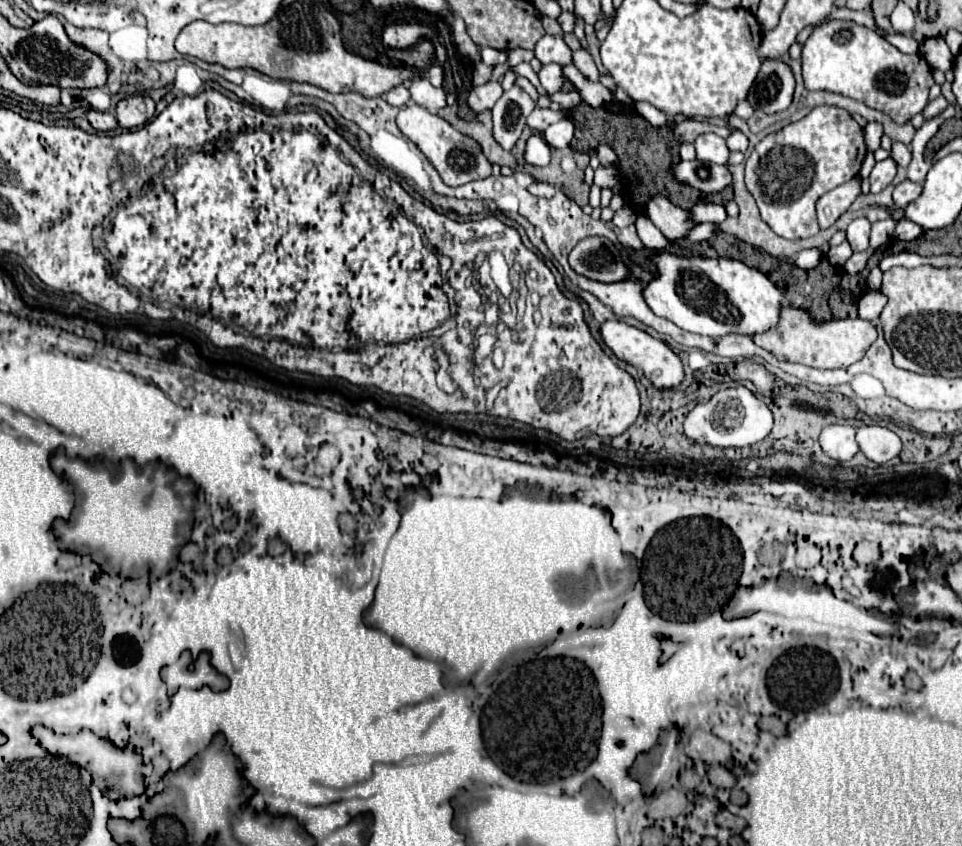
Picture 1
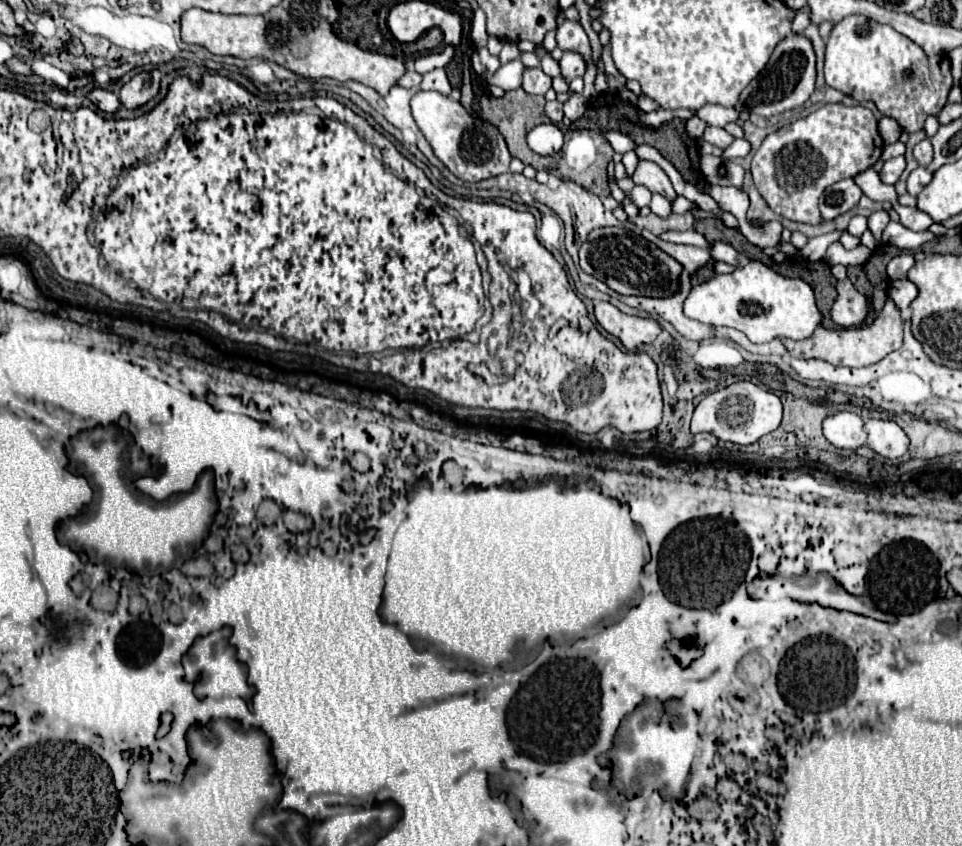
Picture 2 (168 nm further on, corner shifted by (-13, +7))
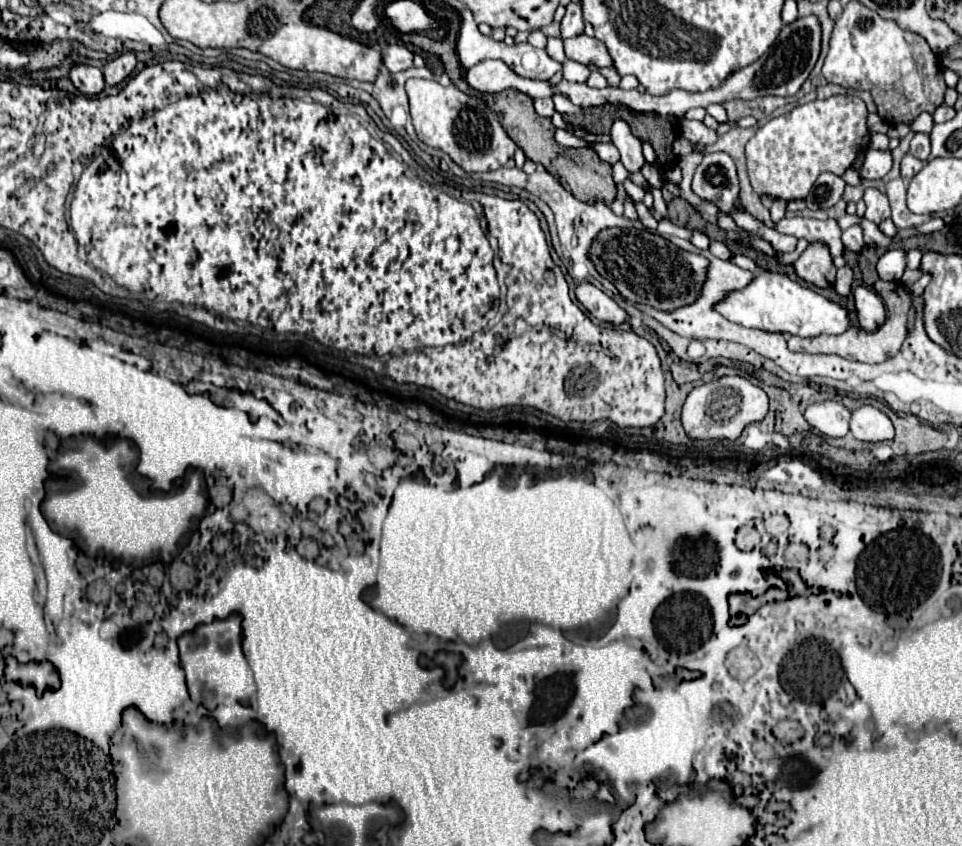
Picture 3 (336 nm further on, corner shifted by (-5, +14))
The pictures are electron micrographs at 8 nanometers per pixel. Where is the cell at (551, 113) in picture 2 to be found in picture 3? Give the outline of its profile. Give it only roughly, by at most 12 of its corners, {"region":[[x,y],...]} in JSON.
{"region":[[550,97],[534,99],[536,113],[552,117],[554,103]]}

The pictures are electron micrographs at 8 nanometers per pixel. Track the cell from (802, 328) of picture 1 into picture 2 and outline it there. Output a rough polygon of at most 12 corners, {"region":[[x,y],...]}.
{"region":[[888,298],[872,324],[782,340],[794,358],[862,368],[898,350],[902,316]]}

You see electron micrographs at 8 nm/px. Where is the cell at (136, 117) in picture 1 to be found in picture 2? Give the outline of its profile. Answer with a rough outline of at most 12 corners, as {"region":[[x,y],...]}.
{"region":[[138,72],[120,88],[126,108],[146,104],[160,88],[160,72]]}

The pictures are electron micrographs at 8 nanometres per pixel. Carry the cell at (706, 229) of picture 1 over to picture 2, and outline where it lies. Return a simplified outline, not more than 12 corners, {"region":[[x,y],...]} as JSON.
{"region":[[654,194],[650,210],[666,218],[672,206],[664,196]]}

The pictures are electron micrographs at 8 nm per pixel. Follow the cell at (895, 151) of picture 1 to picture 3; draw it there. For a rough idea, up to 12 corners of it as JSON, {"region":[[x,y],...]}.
{"region":[[914,133],[910,153],[922,161],[930,155],[926,133]]}

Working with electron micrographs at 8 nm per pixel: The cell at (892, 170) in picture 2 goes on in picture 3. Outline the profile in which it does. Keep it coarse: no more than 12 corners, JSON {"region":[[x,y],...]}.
{"region":[[868,149],[862,179],[882,179],[892,169],[888,149]]}

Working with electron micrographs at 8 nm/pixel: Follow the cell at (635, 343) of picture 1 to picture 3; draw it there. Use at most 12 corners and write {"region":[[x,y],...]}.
{"region":[[590,283],[576,287],[576,299],[598,319],[612,325],[628,313]]}

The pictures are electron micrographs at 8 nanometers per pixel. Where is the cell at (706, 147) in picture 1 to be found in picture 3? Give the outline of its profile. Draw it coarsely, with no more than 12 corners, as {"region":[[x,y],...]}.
{"region":[[682,121],[682,137],[712,145],[718,135],[702,121]]}

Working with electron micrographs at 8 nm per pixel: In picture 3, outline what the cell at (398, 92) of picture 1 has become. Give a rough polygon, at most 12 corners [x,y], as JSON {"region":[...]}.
{"region":[[400,45],[386,47],[384,65],[390,73],[410,69],[414,55]]}

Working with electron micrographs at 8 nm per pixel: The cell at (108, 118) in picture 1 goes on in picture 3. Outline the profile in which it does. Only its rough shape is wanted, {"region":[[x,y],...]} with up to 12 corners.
{"region":[[76,65],[70,81],[84,95],[104,89],[98,67]]}

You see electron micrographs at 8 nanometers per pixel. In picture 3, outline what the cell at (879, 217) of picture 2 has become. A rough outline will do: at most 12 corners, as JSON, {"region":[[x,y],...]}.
{"region":[[866,189],[866,219],[882,223],[890,217],[888,197]]}

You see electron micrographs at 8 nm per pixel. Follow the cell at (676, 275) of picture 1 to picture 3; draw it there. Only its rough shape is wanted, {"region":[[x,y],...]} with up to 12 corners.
{"region":[[762,271],[714,309],[738,325],[798,337],[850,327],[838,303]]}

